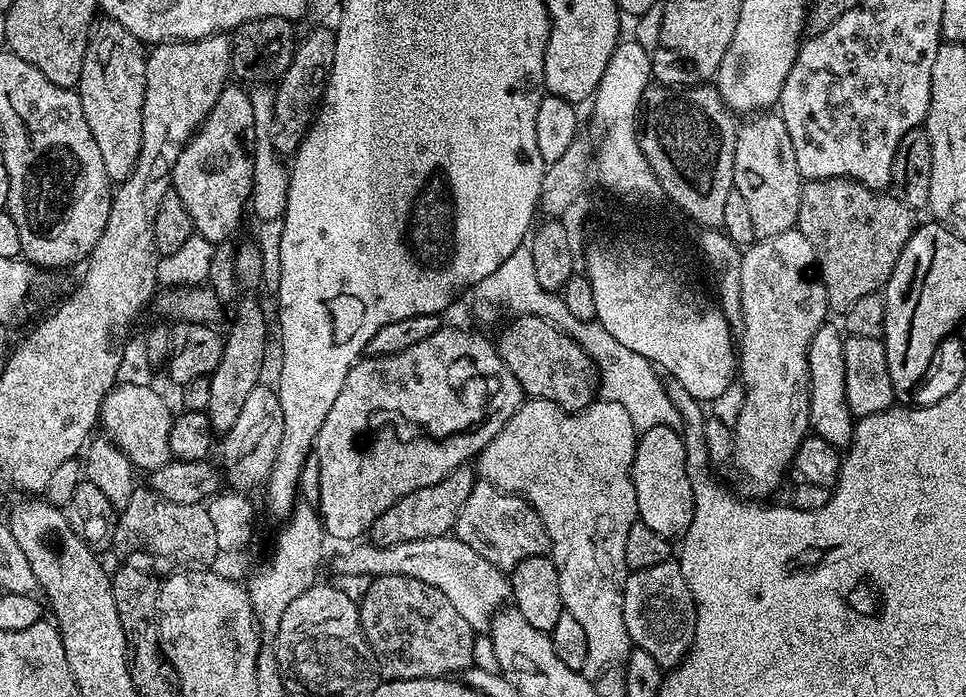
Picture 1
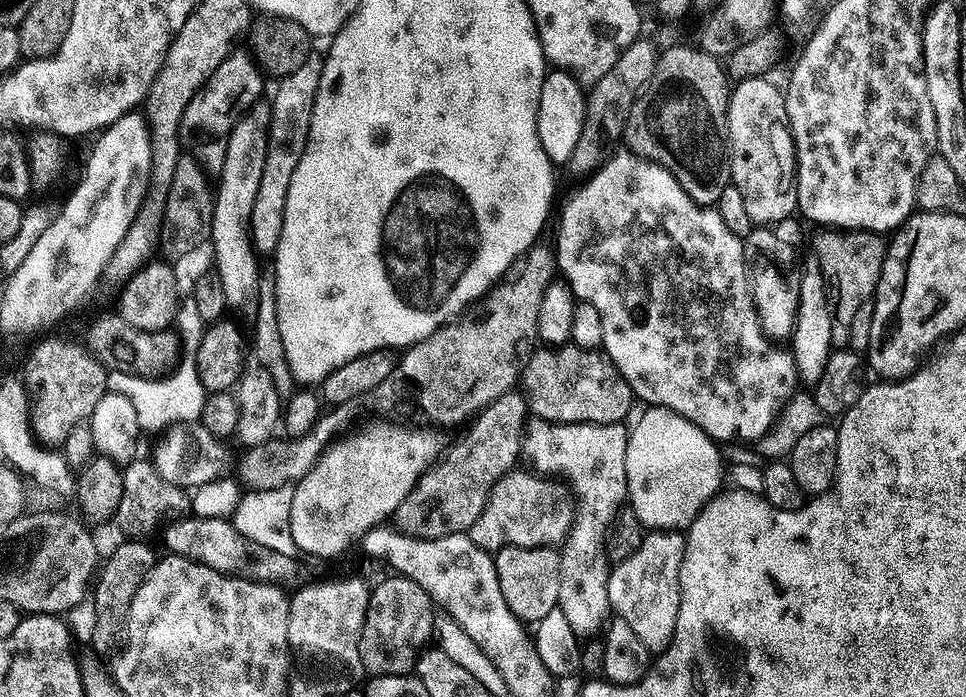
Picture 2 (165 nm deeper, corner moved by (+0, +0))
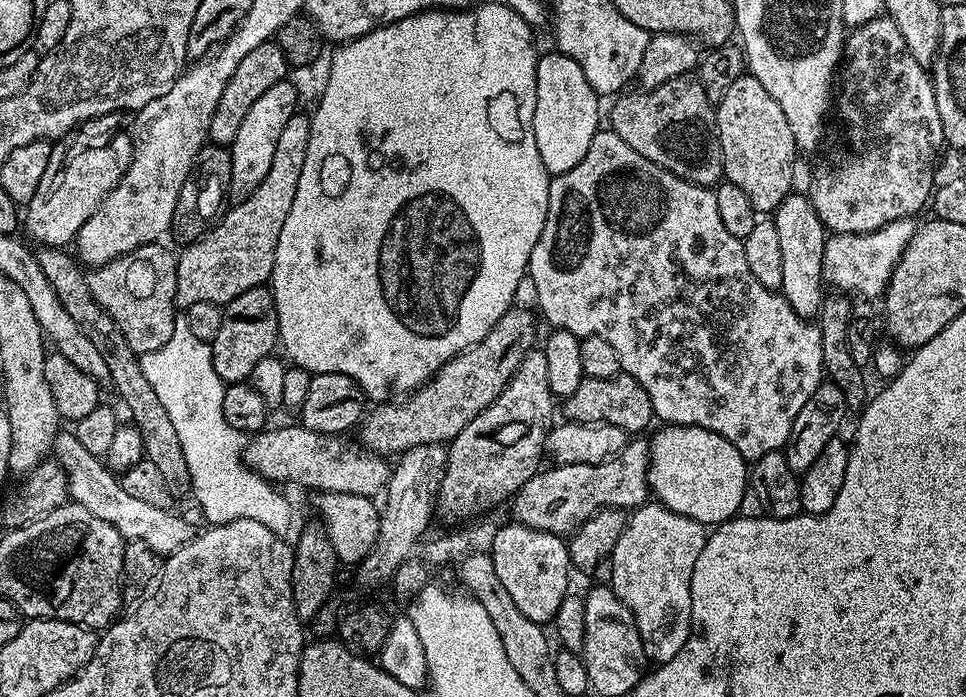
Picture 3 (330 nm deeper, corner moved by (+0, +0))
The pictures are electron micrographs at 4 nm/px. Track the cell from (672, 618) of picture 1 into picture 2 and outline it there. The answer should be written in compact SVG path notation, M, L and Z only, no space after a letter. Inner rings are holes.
M652 530L642 546L628 560L615 565L608 573L608 593L613 613L642 641L650 654L659 654L672 645L680 605L680 567L684 557L685 533Z

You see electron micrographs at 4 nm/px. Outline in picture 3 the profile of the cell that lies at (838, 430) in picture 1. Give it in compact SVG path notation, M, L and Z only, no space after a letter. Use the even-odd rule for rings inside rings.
M793 194L776 207L771 217L778 226L778 243L782 250L782 286L779 291L790 302L794 311L805 318L819 317L820 307L824 305L826 285L822 274L822 254L826 229L814 210L807 195Z

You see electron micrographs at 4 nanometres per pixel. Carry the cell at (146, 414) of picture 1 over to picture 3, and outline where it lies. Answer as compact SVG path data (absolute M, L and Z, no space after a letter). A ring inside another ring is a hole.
M293 422L289 428L272 428L255 433L247 441L244 463L269 482L289 480L304 488L316 488L317 493L341 492L376 498L387 489L390 464L383 456L361 446L351 444L340 434L325 434Z

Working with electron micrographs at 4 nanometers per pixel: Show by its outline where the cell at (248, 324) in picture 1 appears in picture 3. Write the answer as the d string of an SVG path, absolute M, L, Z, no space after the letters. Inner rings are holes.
M285 78L274 82L270 90L263 94L250 106L246 118L242 118L242 126L238 126L238 138L230 146L232 154L232 165L230 166L230 190L228 191L228 200L232 204L240 204L266 178L270 170L270 162L274 162L274 145L278 142L282 130L286 127L286 122L290 122L292 116L297 115L296 108L296 88L291 84L291 79Z

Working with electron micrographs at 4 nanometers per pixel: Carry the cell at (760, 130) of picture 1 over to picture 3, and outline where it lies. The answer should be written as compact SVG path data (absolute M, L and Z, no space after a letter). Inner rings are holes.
M745 74L730 82L715 105L715 110L716 136L720 139L724 159L724 180L739 186L746 193L746 198L750 198L750 206L754 206L757 213L775 213L776 207L786 197L793 195L792 179L796 176L796 156L798 157L794 134L790 130L790 122L786 122L786 114L782 114L782 106L778 106L774 98L770 98L766 86L762 86L758 78Z

